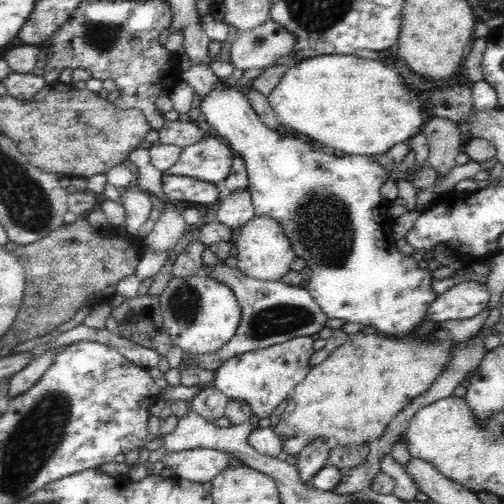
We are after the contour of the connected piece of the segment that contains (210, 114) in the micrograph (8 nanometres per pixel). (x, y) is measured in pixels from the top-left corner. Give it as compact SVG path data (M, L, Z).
M218 84L202 101L202 114L206 116L206 122L214 128L214 134L221 138L232 150L234 154L239 154L245 162L248 173L248 187L250 197L252 197L253 207L255 208L256 217L272 217L272 220L280 223L280 228L284 229L286 237L298 258L305 260L308 267L312 269L308 286L305 288L315 298L315 303L320 306L321 311L329 318L340 318L346 320L346 323L360 323L365 326L374 326L380 333L392 334L393 336L414 336L414 332L419 326L422 326L427 316L429 306L436 300L437 294L432 289L433 277L431 271L426 269L423 264L412 259L411 255L405 256L398 247L396 247L396 238L392 235L392 224L394 218L388 213L388 208L392 205L390 200L385 200L381 196L381 188L386 180L392 178L388 175L388 170L382 165L374 161L374 158L368 155L344 155L338 157L336 155L326 154L321 149L316 149L310 142L306 141L306 137L299 134L280 134L275 130L271 130L261 121L252 104L246 99L246 92L237 88L222 88L222 84Z

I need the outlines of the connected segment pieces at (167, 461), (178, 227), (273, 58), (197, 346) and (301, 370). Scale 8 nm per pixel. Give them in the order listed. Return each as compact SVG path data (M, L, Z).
M200 447L190 450L168 450L158 460L162 460L164 468L171 468L175 472L174 476L204 483L211 481L226 466L230 466L230 456L228 452Z
M165 204L165 210L161 212L153 230L144 238L144 244L153 248L156 252L170 250L170 248L176 246L176 243L184 234L186 225L182 213L174 209L174 205Z
M272 19L266 20L262 26L238 32L231 39L231 60L234 69L245 72L248 69L263 69L292 53L296 36L288 32L284 26Z
M200 272L171 278L160 294L160 308L171 341L188 354L210 354L222 348L236 335L241 322L240 303L231 287Z
M297 336L292 340L273 344L260 350L245 352L229 358L214 372L213 386L229 399L246 401L257 418L269 417L274 409L290 396L297 384L300 384L313 367L309 358L314 354L313 336Z

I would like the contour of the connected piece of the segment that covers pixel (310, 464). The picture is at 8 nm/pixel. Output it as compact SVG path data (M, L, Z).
M314 438L310 444L302 448L295 465L298 467L300 480L306 485L311 484L312 476L326 466L326 460L335 444L333 438Z

